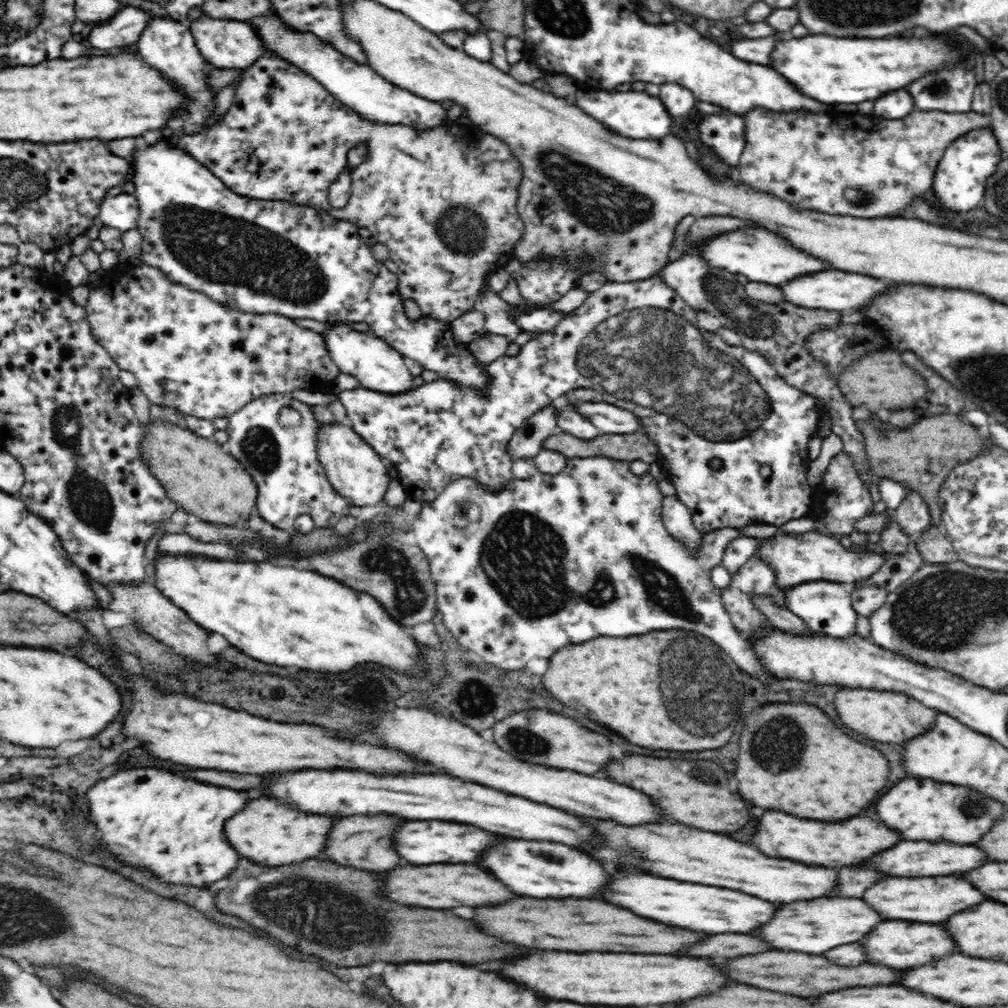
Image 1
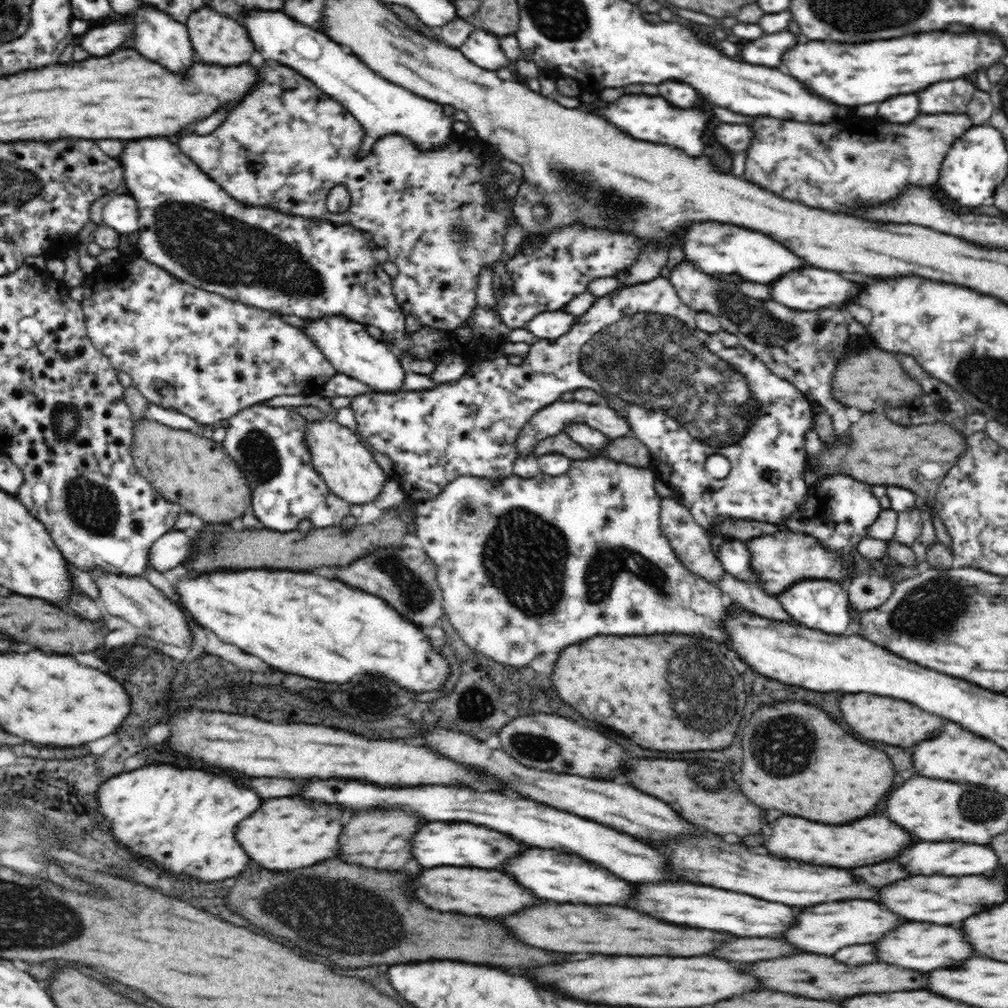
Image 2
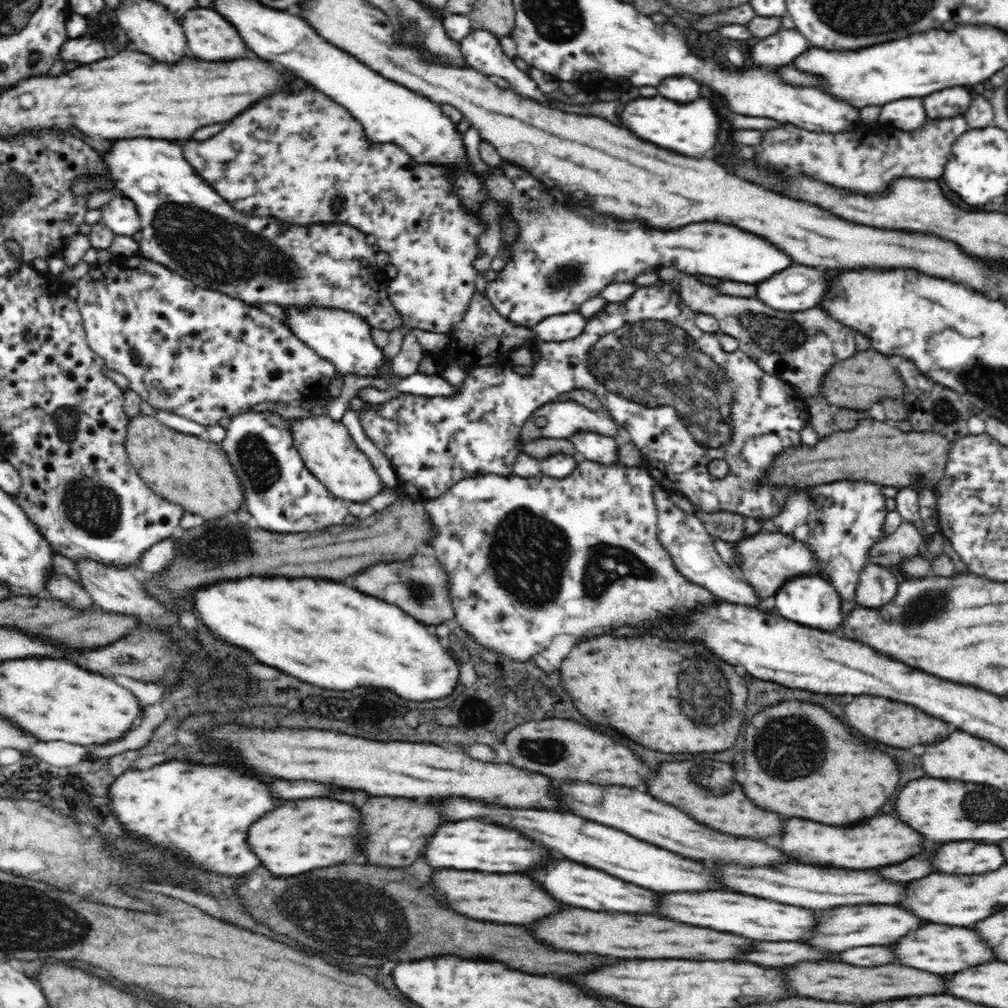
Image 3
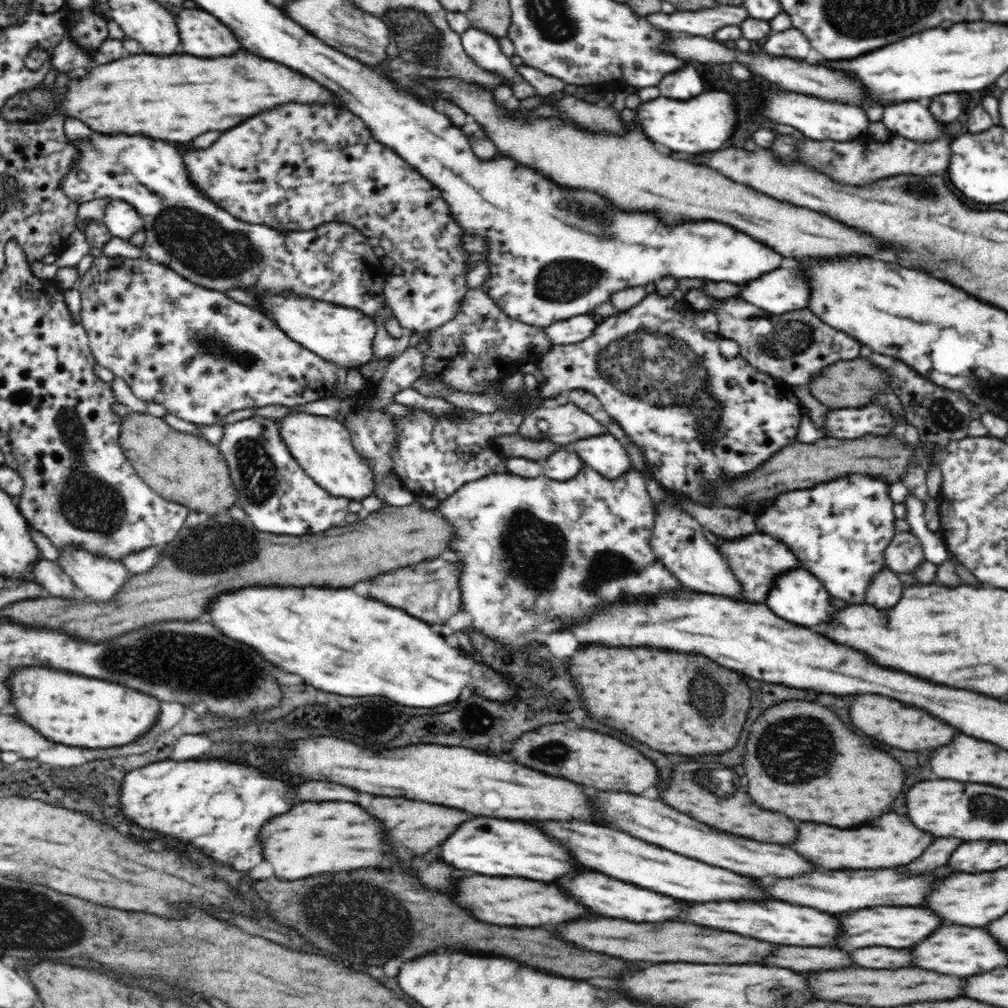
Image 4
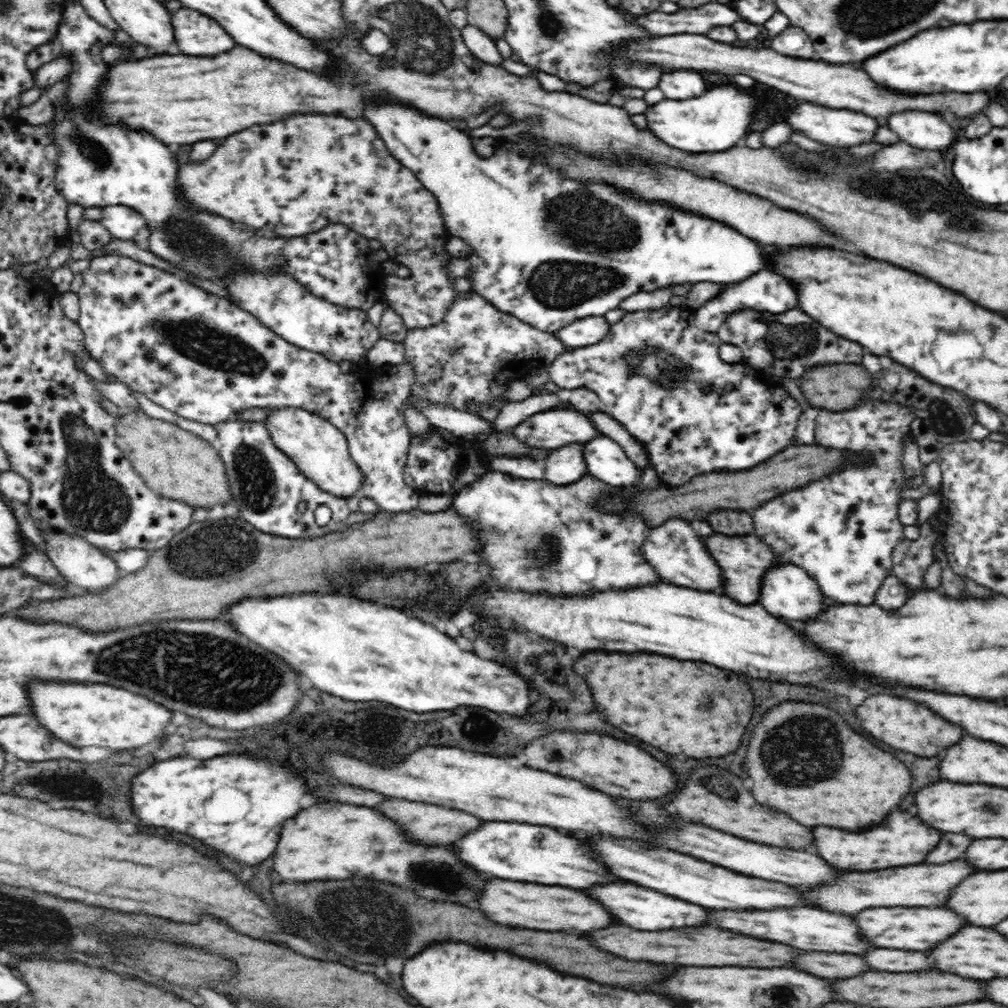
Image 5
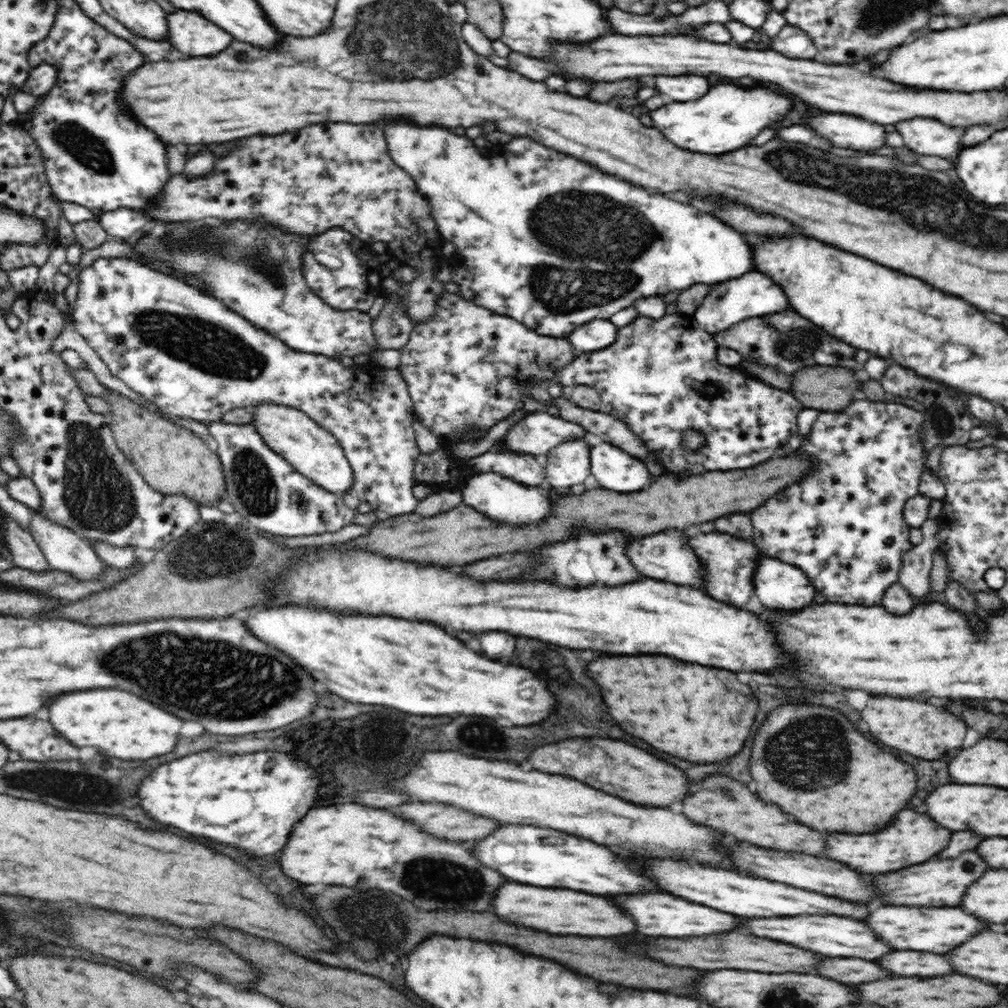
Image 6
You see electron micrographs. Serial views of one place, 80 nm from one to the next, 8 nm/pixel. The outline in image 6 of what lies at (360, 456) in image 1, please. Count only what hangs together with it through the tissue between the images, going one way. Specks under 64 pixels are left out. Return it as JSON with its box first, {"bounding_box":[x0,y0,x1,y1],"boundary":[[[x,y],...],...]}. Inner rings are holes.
{"bounding_box":[251,403,354,496],"boundary":[[[272,403],[251,406],[251,422],[270,450],[287,460],[293,468],[328,492],[344,496],[353,485],[354,473],[343,448],[333,434],[318,426],[301,410]]]}

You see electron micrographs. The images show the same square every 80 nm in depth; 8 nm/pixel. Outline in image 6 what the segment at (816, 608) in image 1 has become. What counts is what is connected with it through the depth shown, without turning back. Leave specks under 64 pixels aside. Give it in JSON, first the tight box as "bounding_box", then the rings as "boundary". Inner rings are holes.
{"bounding_box":[753,554,817,610],"boundary":[[[763,554],[758,559],[757,567],[753,574],[753,585],[758,595],[758,600],[766,608],[790,610],[790,608],[804,608],[804,606],[815,604],[813,598],[817,594],[817,590],[809,581],[809,577],[797,566],[769,557],[767,554]]]}

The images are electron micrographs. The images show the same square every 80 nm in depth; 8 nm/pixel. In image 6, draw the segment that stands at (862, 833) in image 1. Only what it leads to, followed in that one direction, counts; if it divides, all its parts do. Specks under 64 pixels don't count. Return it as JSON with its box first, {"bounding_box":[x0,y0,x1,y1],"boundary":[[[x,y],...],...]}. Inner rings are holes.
{"bounding_box":[826,810,952,874],"boundary":[[[902,810],[896,814],[892,824],[878,834],[828,834],[826,836],[826,854],[832,860],[844,862],[854,870],[866,874],[882,874],[882,872],[896,872],[906,866],[922,864],[936,854],[940,854],[950,844],[952,832],[938,826],[928,814],[920,814],[914,810]]]}

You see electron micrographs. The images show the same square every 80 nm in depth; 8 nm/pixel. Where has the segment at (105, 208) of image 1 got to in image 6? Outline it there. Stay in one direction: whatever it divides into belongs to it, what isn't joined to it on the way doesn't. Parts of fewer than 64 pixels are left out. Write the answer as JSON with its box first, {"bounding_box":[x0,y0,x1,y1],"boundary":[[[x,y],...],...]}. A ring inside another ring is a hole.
{"bounding_box":[99,207,148,239],"boundary":[[[126,207],[116,208],[116,210],[108,210],[104,214],[99,215],[99,223],[102,229],[106,231],[109,238],[132,239],[132,234],[140,232],[144,228],[144,224],[148,222],[148,218],[138,209]]]}

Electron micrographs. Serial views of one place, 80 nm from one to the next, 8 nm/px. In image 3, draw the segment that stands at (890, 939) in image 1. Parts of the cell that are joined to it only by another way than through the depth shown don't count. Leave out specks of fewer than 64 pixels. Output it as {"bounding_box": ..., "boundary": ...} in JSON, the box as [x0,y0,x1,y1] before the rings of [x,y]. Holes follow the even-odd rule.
{"bounding_box":[894,924,996,974],"boundary":[[[928,924],[918,932],[908,934],[894,946],[894,952],[904,966],[912,966],[934,974],[958,974],[972,966],[996,960],[992,950],[980,942],[980,936],[972,928],[958,928],[944,924]]]}

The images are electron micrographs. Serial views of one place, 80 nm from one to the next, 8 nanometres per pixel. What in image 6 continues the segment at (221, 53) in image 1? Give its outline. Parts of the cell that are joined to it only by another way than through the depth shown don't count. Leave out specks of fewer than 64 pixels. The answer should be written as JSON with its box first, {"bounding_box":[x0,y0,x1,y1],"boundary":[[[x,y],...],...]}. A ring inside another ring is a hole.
{"bounding_box":[167,9,232,56],"boundary":[[[176,9],[168,14],[167,23],[169,41],[188,56],[216,56],[232,42],[226,30],[220,30],[199,13]]]}

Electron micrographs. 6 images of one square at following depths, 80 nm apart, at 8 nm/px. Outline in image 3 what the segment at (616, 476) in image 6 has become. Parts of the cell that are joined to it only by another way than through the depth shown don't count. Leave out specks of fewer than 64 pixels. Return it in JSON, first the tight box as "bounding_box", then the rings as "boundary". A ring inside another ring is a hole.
{"bounding_box":[569,432,619,464],"boundary":[[[574,432],[569,441],[575,447],[579,459],[600,464],[619,464],[618,444],[614,437],[592,432]]]}

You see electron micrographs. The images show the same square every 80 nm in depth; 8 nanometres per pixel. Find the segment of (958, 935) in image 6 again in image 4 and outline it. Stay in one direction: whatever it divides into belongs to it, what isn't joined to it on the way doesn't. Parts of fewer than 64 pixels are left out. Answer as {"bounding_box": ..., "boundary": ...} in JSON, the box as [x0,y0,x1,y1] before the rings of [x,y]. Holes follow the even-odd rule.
{"bounding_box":[840,906,944,952],"boundary":[[[876,906],[866,910],[856,910],[848,914],[840,914],[840,924],[844,926],[844,938],[840,938],[840,948],[846,952],[854,952],[864,946],[888,946],[888,948],[912,948],[920,944],[924,938],[934,934],[944,920],[932,914],[926,908],[914,906]]]}

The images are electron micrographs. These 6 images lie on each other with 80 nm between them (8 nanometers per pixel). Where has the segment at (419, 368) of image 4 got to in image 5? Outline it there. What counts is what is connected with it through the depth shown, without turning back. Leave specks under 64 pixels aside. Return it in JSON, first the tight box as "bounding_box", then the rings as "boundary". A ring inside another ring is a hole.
{"bounding_box":[77,255,420,513],"boundary":[[[101,255],[100,257],[92,258],[89,268],[83,272],[83,279],[84,284],[82,284],[77,294],[80,303],[77,323],[84,333],[85,346],[88,348],[91,357],[101,365],[108,375],[114,375],[118,381],[126,384],[131,390],[144,394],[144,396],[147,396],[152,402],[156,402],[162,408],[166,408],[166,410],[170,410],[170,412],[188,420],[202,422],[202,424],[215,425],[219,422],[224,422],[229,420],[232,414],[252,407],[265,409],[292,407],[307,410],[312,414],[325,418],[340,432],[344,433],[352,460],[359,465],[364,477],[360,496],[372,499],[379,509],[386,512],[400,513],[417,507],[420,493],[407,486],[402,474],[404,464],[406,464],[406,454],[408,448],[410,448],[410,429],[406,425],[402,412],[410,406],[408,405],[408,396],[410,396],[412,385],[415,383],[413,368],[411,368],[411,364],[406,363],[406,360],[400,364],[382,365],[373,369],[364,368],[357,374],[344,373],[338,363],[332,363],[320,354],[310,350],[303,350],[290,344],[281,336],[272,332],[270,328],[264,326],[249,312],[242,310],[238,304],[232,303],[224,297],[208,293],[171,272],[158,270],[156,267],[148,266],[147,263],[138,262],[136,259],[120,257],[119,255]]]}

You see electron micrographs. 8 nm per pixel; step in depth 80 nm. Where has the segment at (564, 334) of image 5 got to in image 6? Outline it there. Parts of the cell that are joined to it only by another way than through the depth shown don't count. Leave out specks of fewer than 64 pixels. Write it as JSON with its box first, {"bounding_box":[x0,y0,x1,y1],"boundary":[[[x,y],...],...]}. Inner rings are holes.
{"bounding_box":[566,320,618,357],"boundary":[[[590,320],[580,328],[576,328],[574,332],[570,332],[566,340],[572,345],[573,352],[578,357],[612,346],[616,342],[616,332],[618,327],[609,320]]]}

